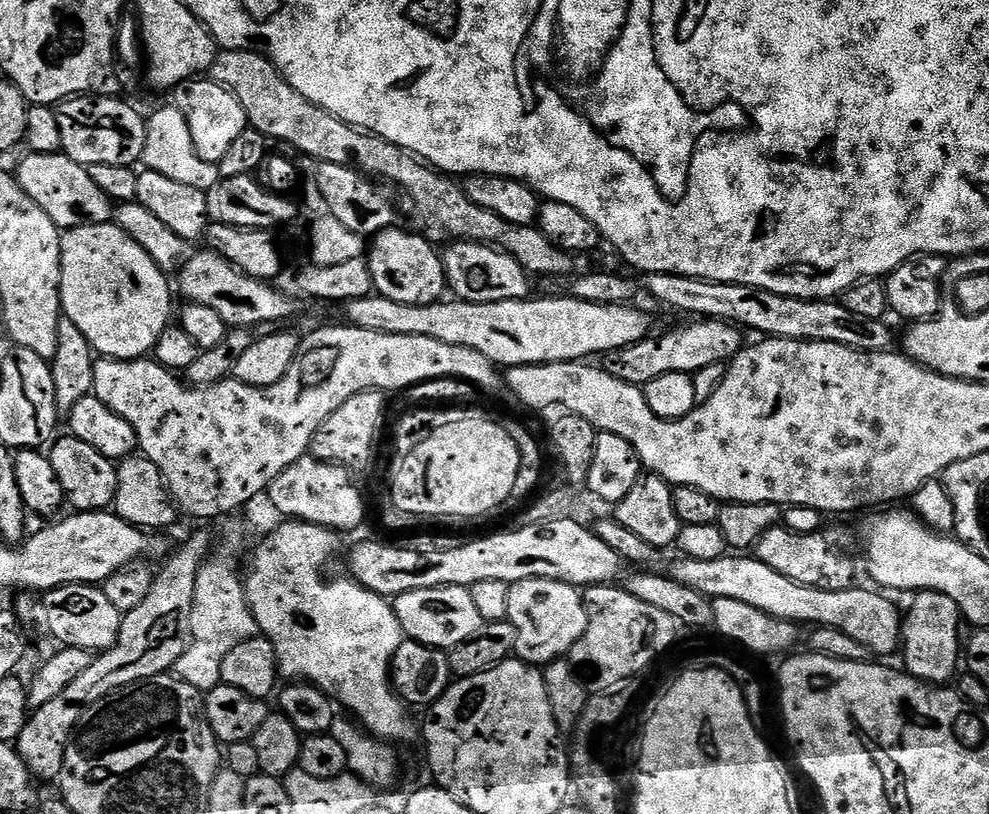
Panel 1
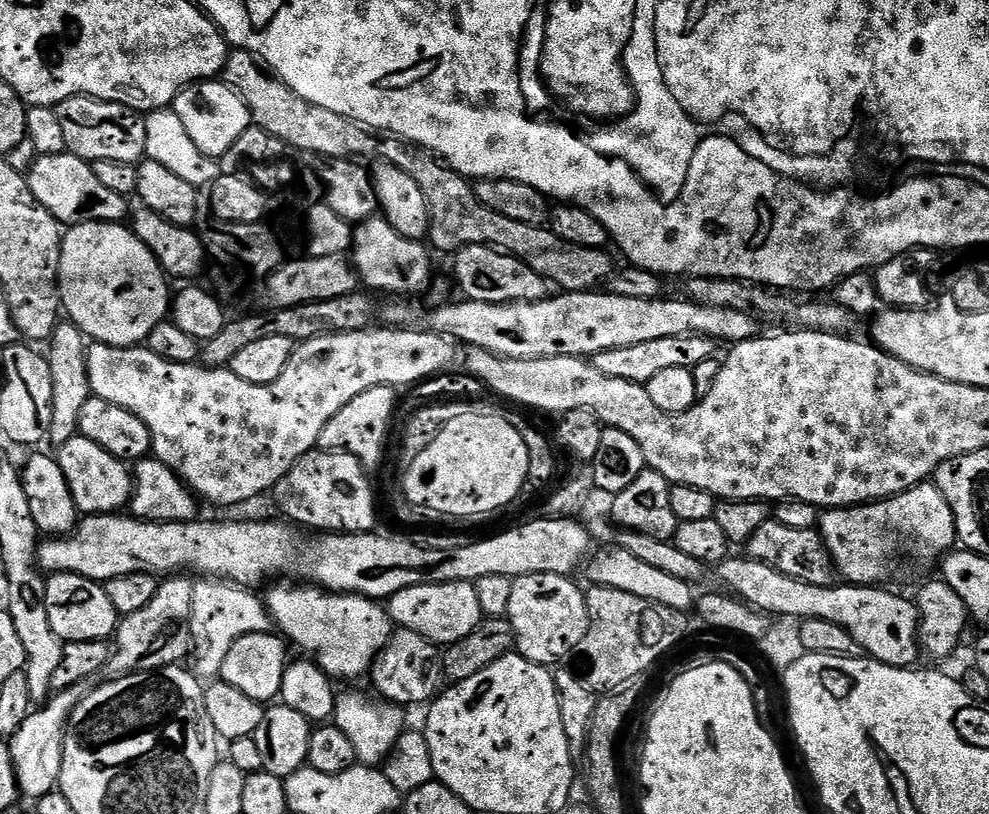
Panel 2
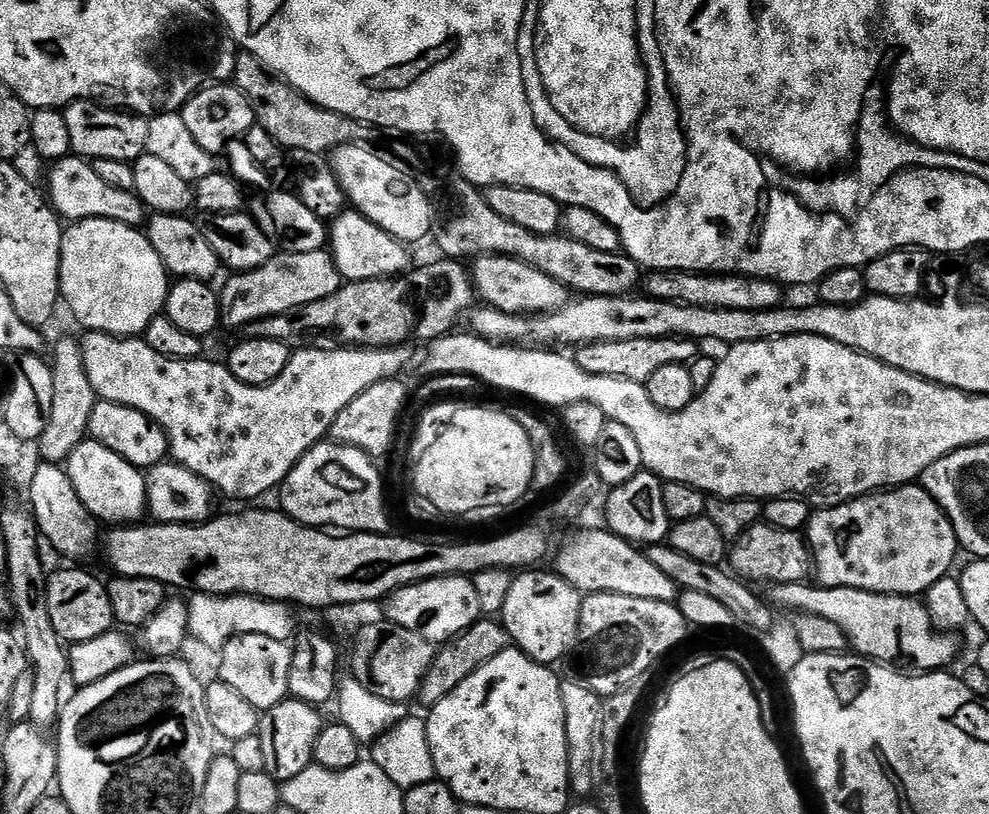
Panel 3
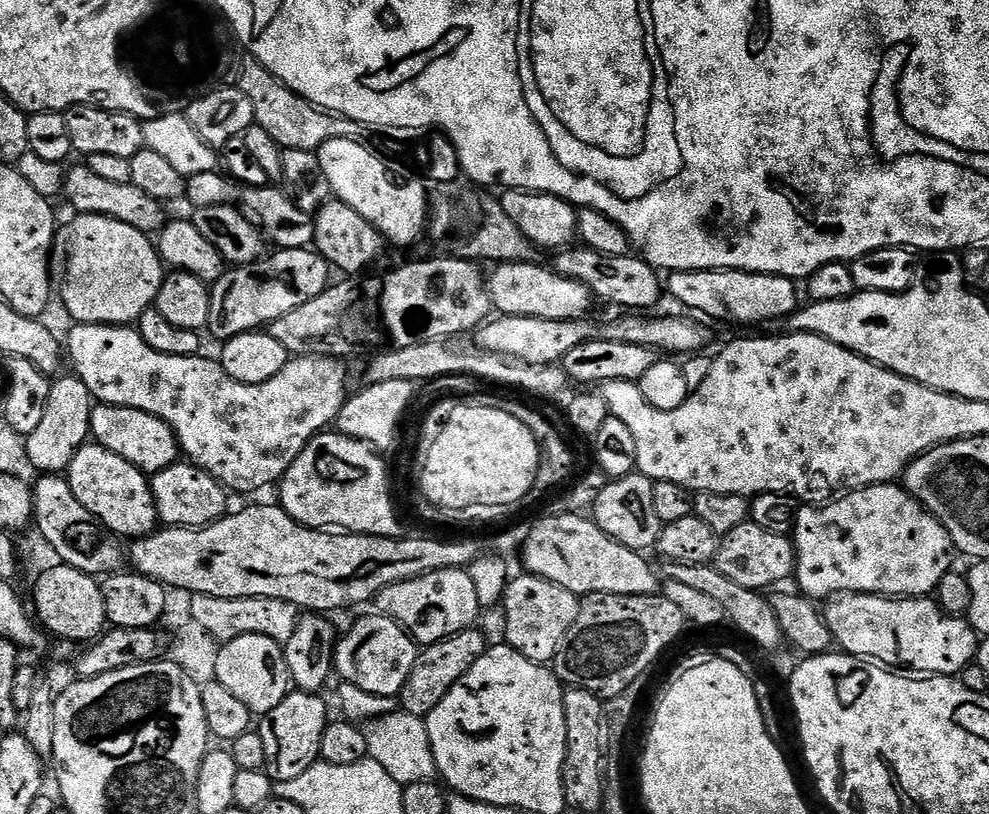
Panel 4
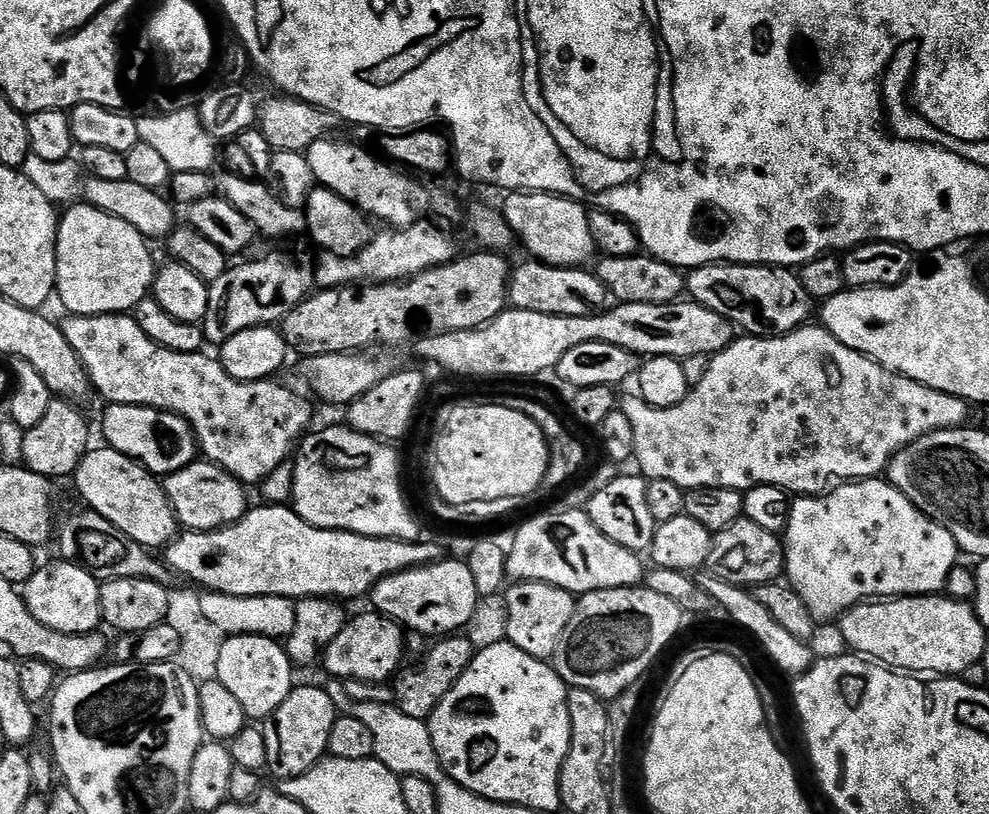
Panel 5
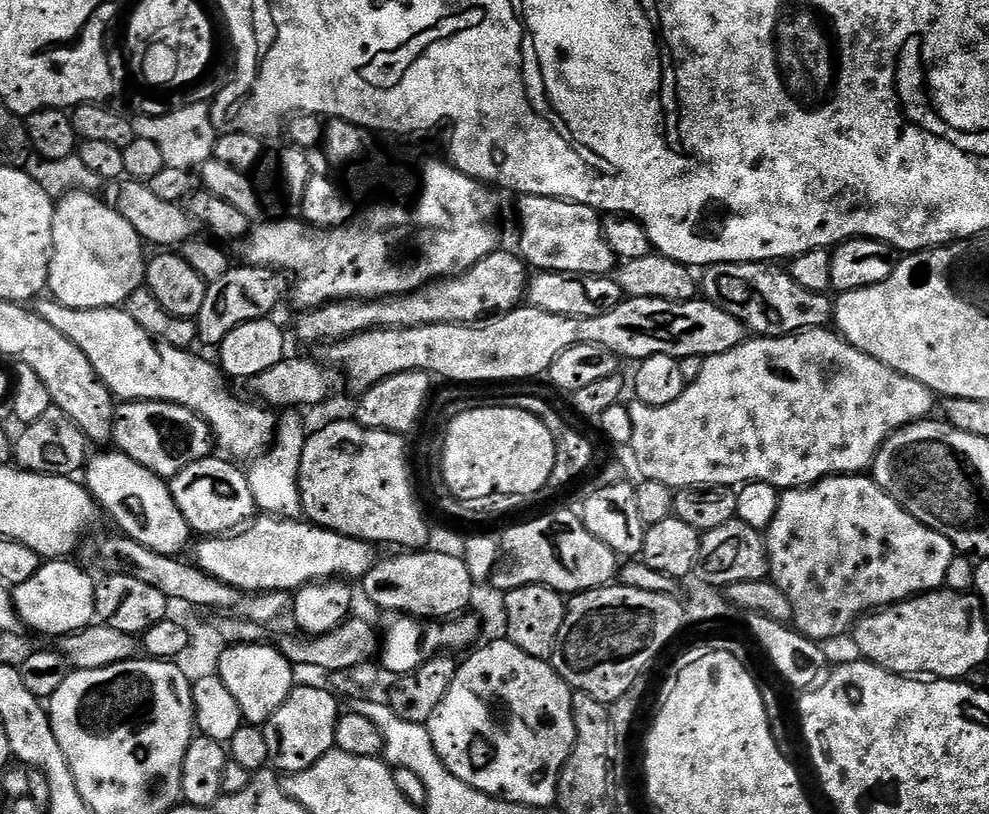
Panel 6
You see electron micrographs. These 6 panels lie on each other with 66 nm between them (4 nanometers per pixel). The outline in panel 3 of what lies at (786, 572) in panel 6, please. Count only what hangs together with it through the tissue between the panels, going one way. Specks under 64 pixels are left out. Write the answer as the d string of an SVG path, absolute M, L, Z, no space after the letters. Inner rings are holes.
M916 482L813 511L806 539L819 587L857 588L887 596L923 597L938 578L953 571L956 552L961 551L950 518Z

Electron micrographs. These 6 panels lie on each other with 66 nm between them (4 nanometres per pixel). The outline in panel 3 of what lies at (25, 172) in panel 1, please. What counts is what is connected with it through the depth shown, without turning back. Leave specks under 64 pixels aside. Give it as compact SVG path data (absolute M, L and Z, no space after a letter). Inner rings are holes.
M70 154L64 160L55 161L47 169L47 184L47 199L52 207L56 209L56 215L65 221L75 222L78 220L106 218L114 222L122 222L131 228L140 228L145 223L146 209L135 192L117 190L115 186L110 186L103 178L98 178L98 174L87 159L75 154Z

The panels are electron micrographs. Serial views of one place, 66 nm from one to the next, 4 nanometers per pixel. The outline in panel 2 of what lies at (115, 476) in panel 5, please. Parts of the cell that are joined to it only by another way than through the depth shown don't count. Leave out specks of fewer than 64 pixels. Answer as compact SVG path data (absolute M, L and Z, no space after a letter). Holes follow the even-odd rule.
M79 434L70 442L59 445L58 459L60 469L70 486L77 509L84 514L116 514L132 499L132 477L127 463L114 458L102 446L90 442L90 438Z

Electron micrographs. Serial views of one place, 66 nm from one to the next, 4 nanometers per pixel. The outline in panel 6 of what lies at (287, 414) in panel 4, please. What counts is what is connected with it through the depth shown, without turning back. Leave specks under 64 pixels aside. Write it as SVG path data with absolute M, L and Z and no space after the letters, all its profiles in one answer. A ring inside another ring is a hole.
M40 298L34 311L86 354L117 401L161 400L194 410L212 428L215 447L236 462L252 462L271 448L278 423L273 409L252 398L239 400L213 361L212 365L186 348L159 344L123 307L71 308L51 298Z

